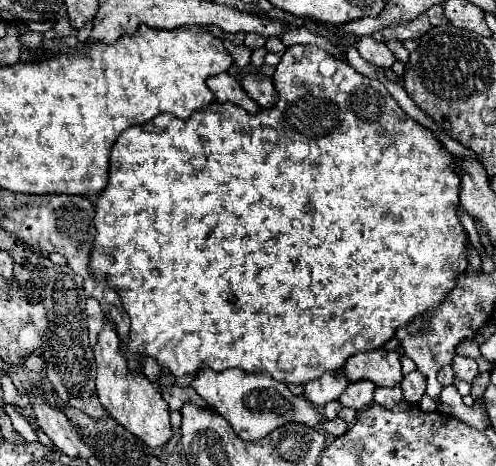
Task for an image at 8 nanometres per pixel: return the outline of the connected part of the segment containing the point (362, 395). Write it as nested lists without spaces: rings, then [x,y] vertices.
[[[361,380],[361,382],[351,382],[345,392],[339,396],[339,402],[343,406],[361,410],[365,406],[369,406],[373,402],[373,392],[375,392],[375,384],[369,380]]]

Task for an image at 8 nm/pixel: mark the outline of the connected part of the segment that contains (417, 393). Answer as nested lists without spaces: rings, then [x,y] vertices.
[[[411,372],[403,378],[401,382],[401,388],[403,388],[403,394],[405,394],[405,400],[407,402],[413,402],[413,404],[419,404],[421,396],[425,394],[425,376],[421,372]]]

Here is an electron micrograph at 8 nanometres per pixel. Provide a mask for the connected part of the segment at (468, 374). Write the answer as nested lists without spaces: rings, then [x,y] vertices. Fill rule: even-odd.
[[[455,356],[451,368],[453,368],[453,372],[455,372],[457,378],[467,380],[469,384],[471,384],[473,378],[479,374],[479,370],[477,370],[477,362],[471,360],[471,358],[463,358],[463,356]]]

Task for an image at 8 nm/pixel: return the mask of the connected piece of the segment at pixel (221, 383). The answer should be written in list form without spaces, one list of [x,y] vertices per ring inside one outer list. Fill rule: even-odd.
[[[205,368],[197,374],[197,378],[193,380],[191,386],[197,394],[201,394],[201,398],[207,404],[213,404],[217,414],[221,414],[225,420],[229,420],[231,428],[237,432],[237,436],[241,436],[241,440],[265,438],[275,428],[291,424],[291,422],[323,430],[335,438],[347,432],[345,420],[341,420],[339,416],[333,420],[327,420],[323,414],[319,414],[317,406],[313,406],[303,396],[291,394],[287,384],[277,382],[267,374],[247,374],[237,368],[231,368],[225,372],[213,372],[213,370]]]

